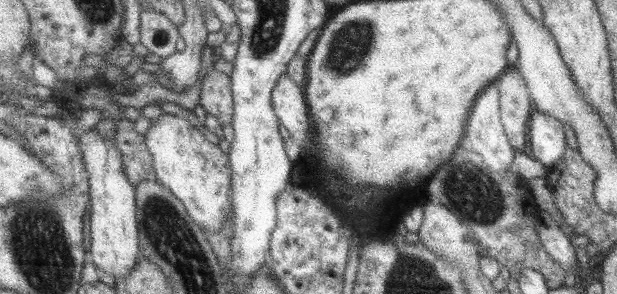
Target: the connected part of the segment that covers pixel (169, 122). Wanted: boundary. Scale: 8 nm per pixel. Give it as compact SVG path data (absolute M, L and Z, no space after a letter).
M165 113L148 129L145 144L153 157L156 180L180 199L192 220L204 231L219 230L224 221L233 215L228 154L219 145L206 140L188 120Z

